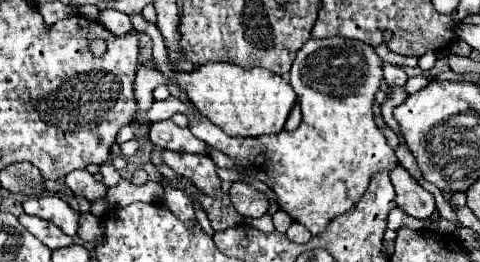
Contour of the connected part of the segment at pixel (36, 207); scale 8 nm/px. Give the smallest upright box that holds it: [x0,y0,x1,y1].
[21,198,81,236]

